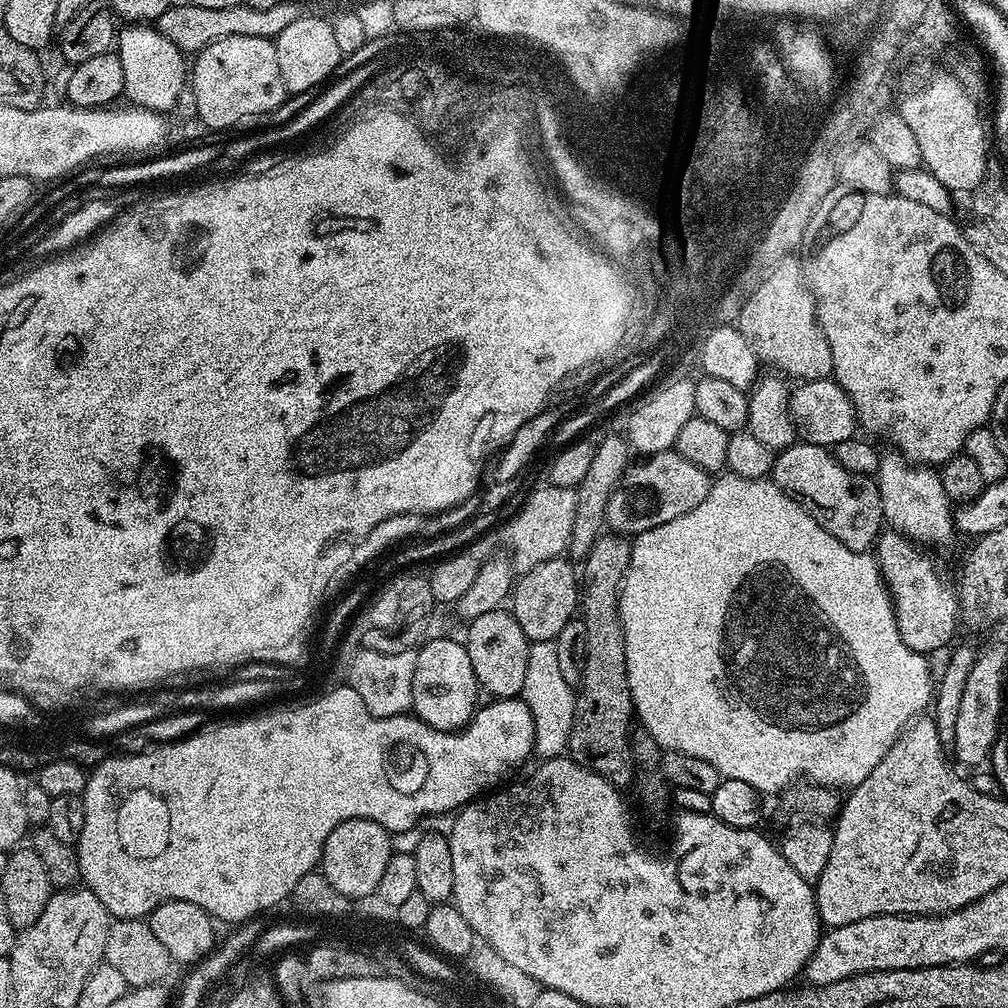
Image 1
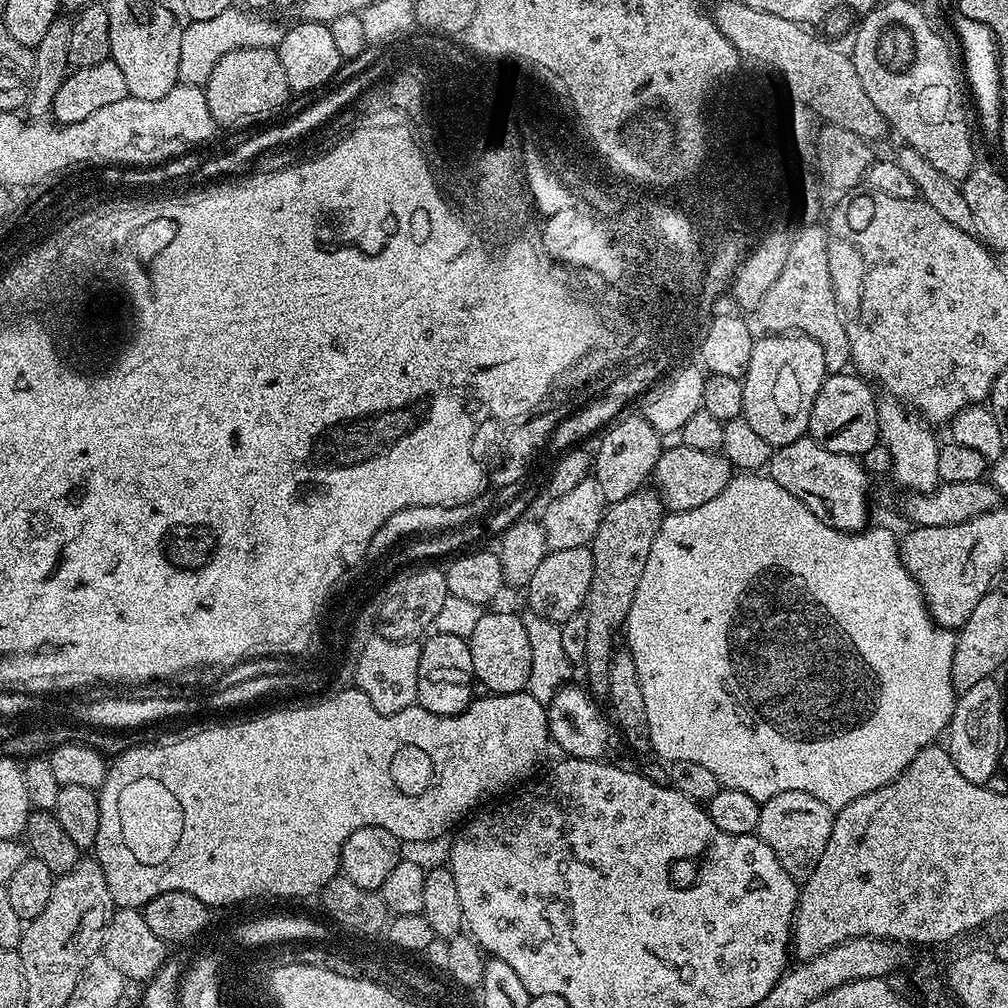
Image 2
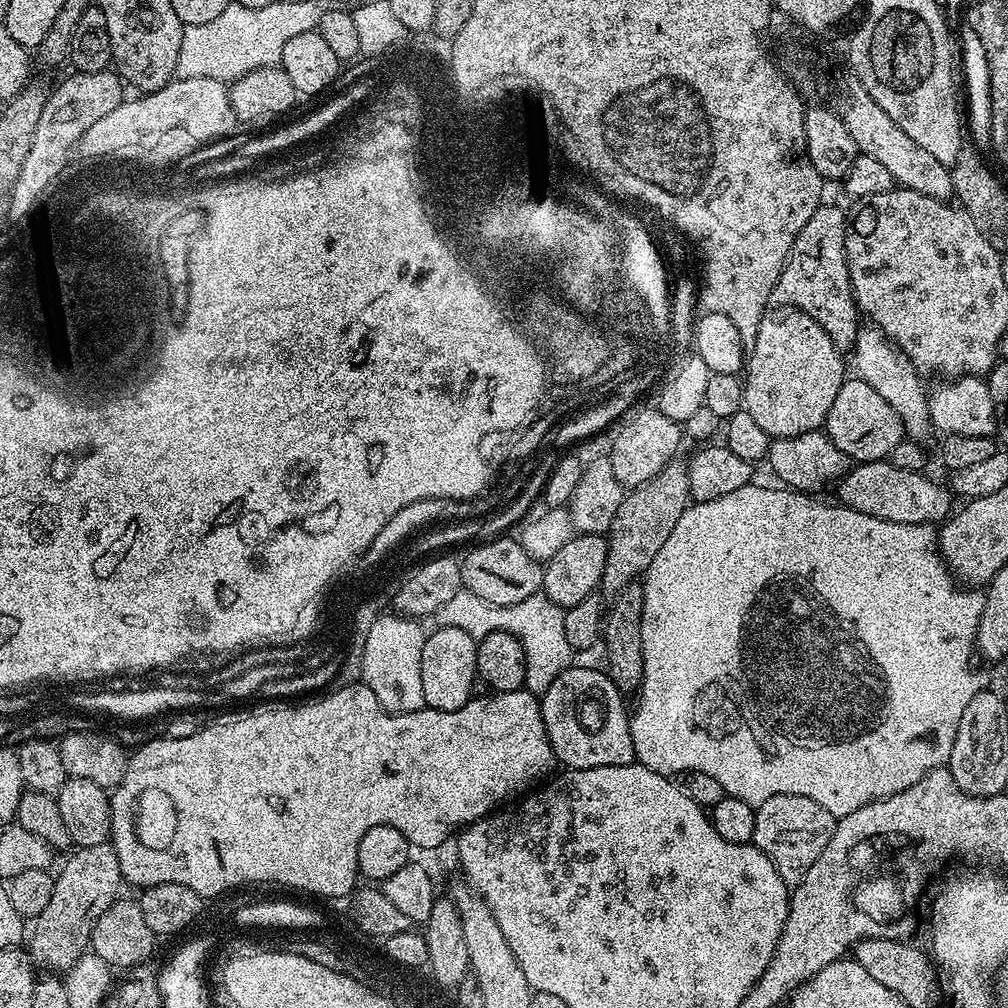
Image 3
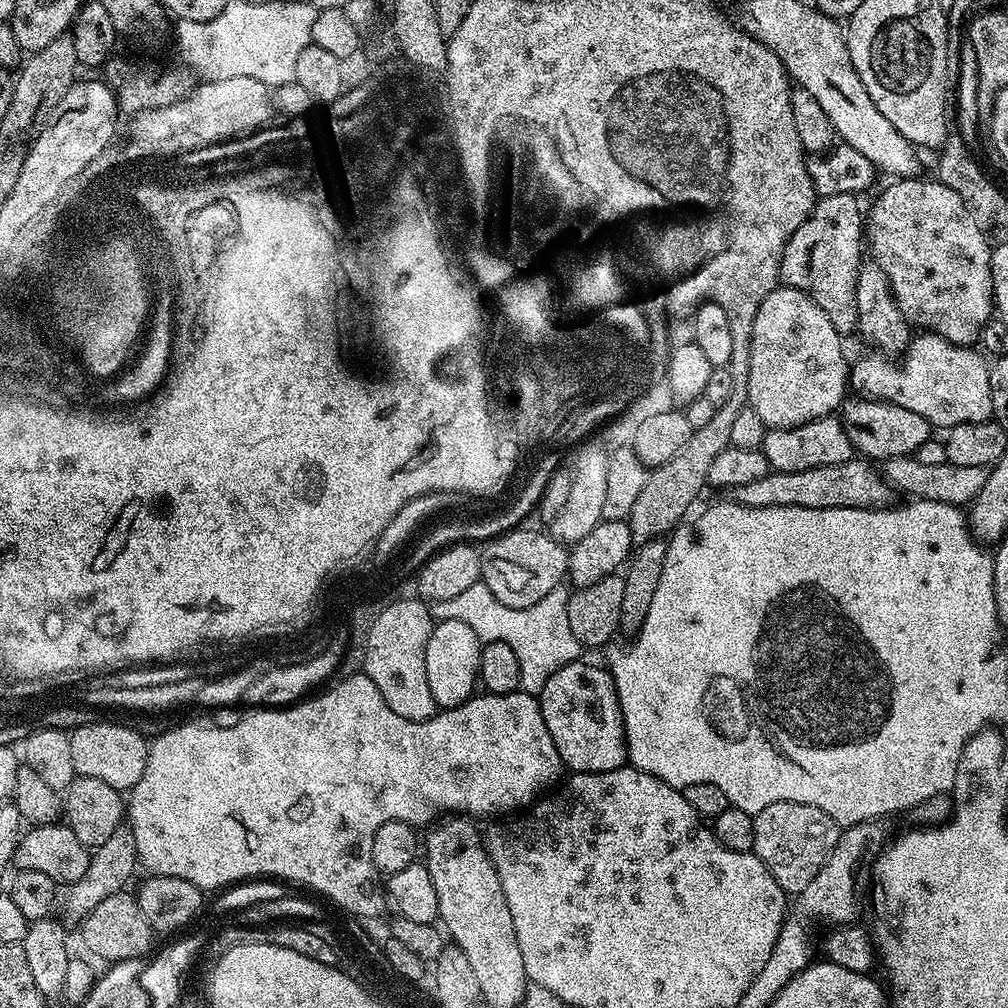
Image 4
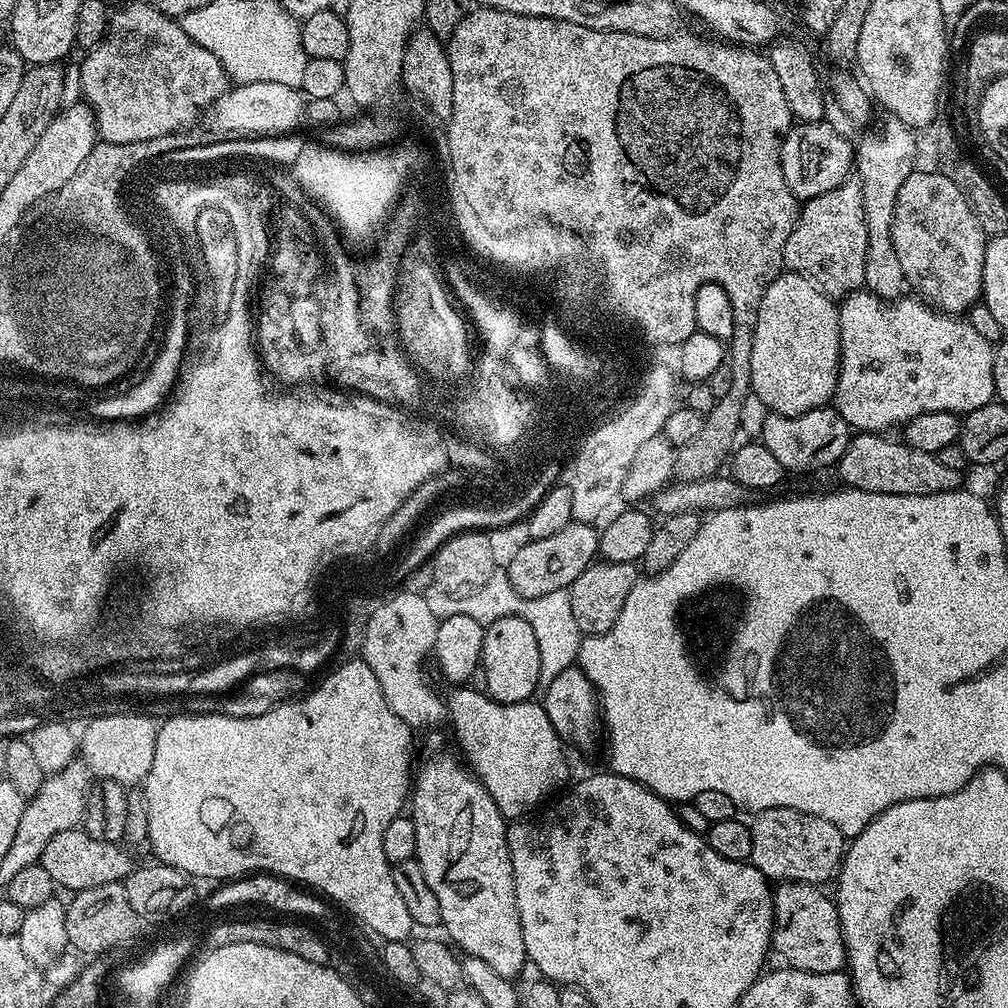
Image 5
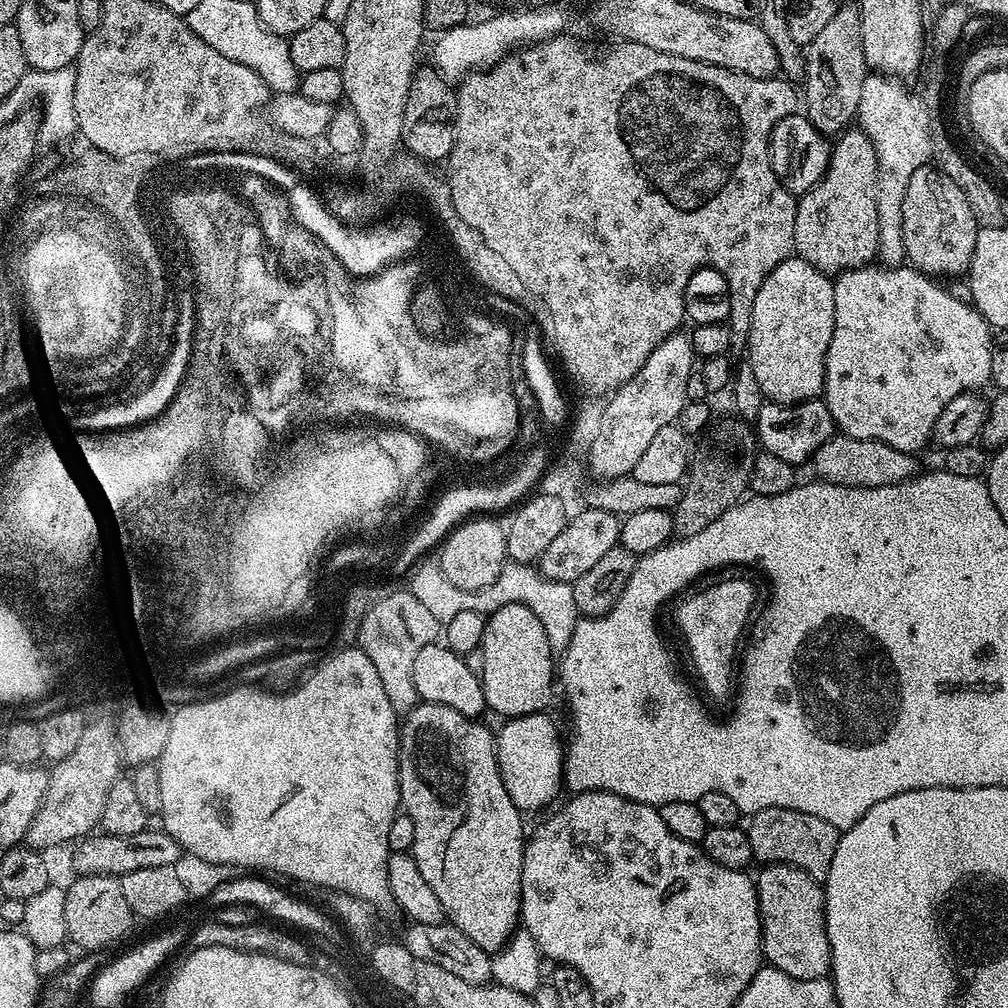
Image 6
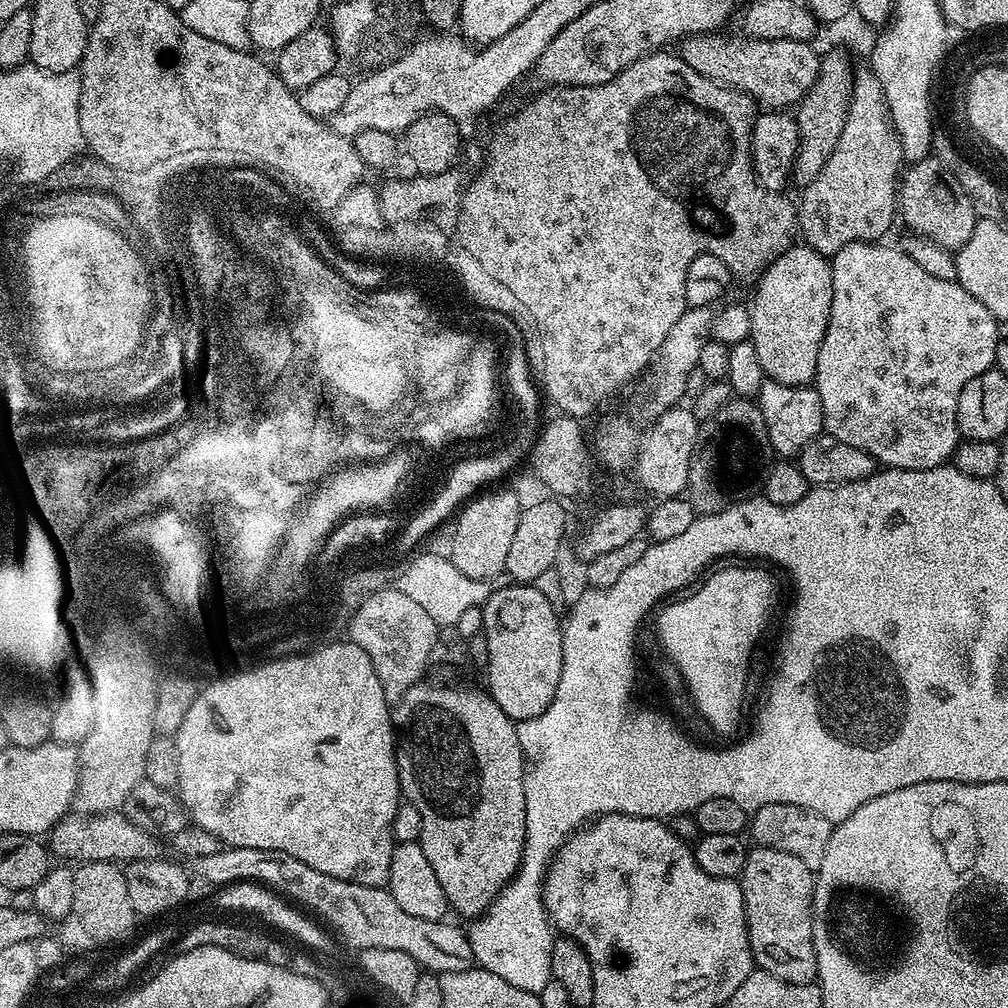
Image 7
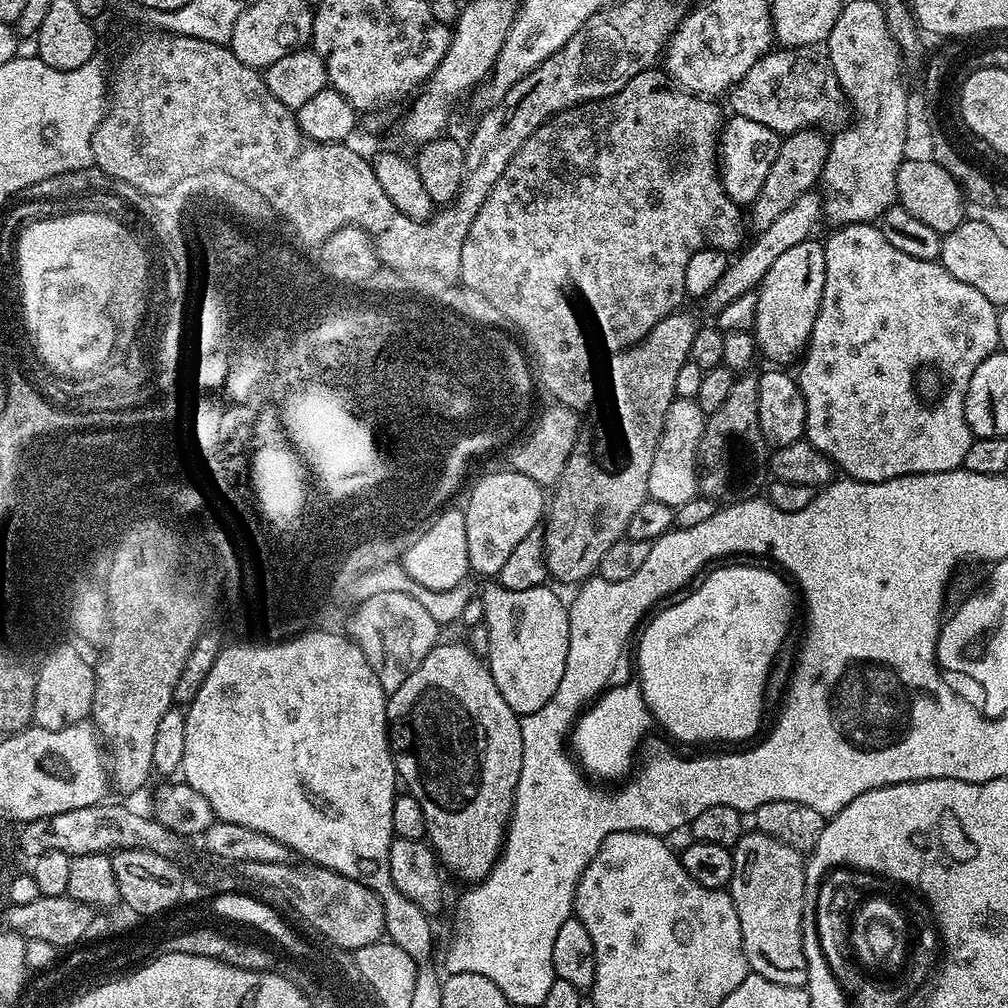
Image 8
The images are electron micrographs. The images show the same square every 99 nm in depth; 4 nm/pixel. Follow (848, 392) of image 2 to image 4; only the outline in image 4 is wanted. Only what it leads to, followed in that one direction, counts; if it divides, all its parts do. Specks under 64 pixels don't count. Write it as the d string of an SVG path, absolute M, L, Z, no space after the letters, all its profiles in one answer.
M845 399L842 405L842 423L853 449L872 462L883 462L892 456L911 456L918 450L918 446L922 446L922 442L931 440L934 436L933 425L922 418L922 414L914 414L914 410L889 404L887 400Z

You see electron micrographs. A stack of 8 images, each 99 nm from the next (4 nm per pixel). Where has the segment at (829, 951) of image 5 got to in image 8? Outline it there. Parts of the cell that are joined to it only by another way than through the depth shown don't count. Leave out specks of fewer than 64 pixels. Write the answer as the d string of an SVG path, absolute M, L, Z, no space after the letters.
M755 830L745 831L732 849L734 874L727 893L738 910L742 946L749 969L770 982L802 988L807 985L806 954L802 946L805 857Z

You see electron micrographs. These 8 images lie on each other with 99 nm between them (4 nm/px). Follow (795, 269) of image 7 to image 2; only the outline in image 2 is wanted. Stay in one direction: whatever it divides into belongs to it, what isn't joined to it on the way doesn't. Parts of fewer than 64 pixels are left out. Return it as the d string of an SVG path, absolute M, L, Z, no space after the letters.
M764 334L753 343L750 366L742 377L743 418L761 438L772 444L773 449L798 442L808 435L810 410L814 398L824 385L826 358L822 346L809 336L799 334Z

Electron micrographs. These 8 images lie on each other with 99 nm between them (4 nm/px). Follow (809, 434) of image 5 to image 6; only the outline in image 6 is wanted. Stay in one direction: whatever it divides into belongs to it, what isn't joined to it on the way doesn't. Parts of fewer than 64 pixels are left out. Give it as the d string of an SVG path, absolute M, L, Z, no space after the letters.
M823 399L803 400L801 404L773 404L766 402L762 410L758 410L758 418L754 422L754 431L759 447L763 451L774 454L774 458L782 458L782 462L790 462L793 466L807 465L823 444L838 429L830 410Z

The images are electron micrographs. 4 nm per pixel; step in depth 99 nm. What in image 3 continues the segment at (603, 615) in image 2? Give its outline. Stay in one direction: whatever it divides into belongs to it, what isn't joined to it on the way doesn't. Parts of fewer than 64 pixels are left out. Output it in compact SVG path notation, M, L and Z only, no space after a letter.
M673 458L650 482L638 485L625 495L622 506L618 506L618 514L614 514L614 522L608 527L606 539L606 570L602 570L600 588L615 594L626 586L637 583L648 571L650 562L658 558L658 550L670 538L670 530L678 526L678 518L690 503L692 483L688 477L688 464Z

